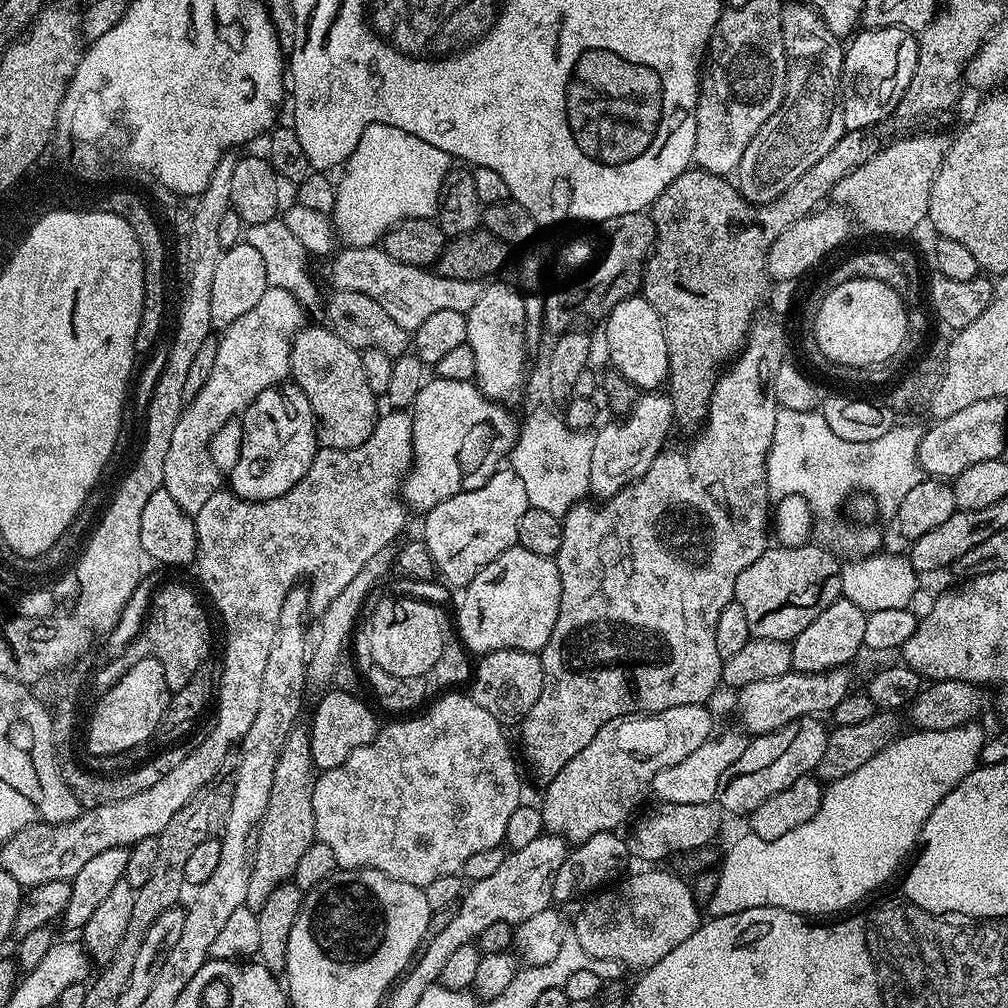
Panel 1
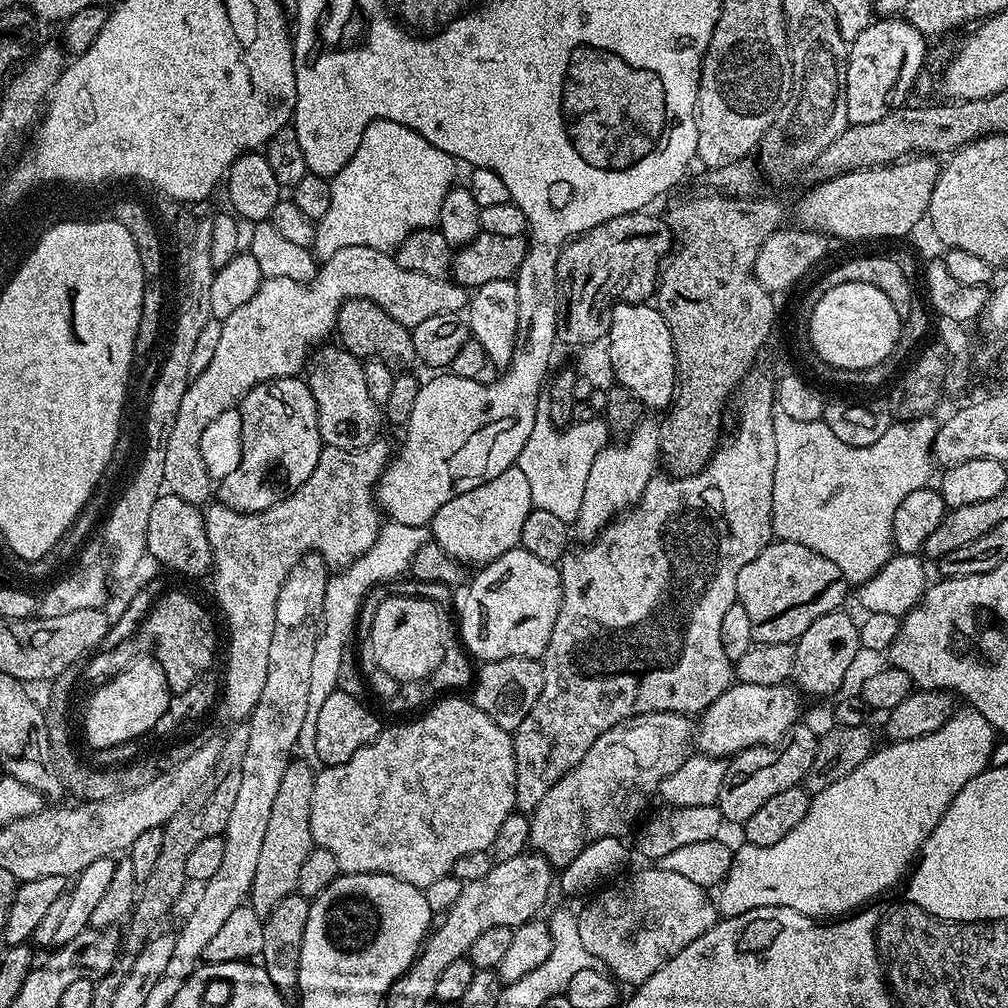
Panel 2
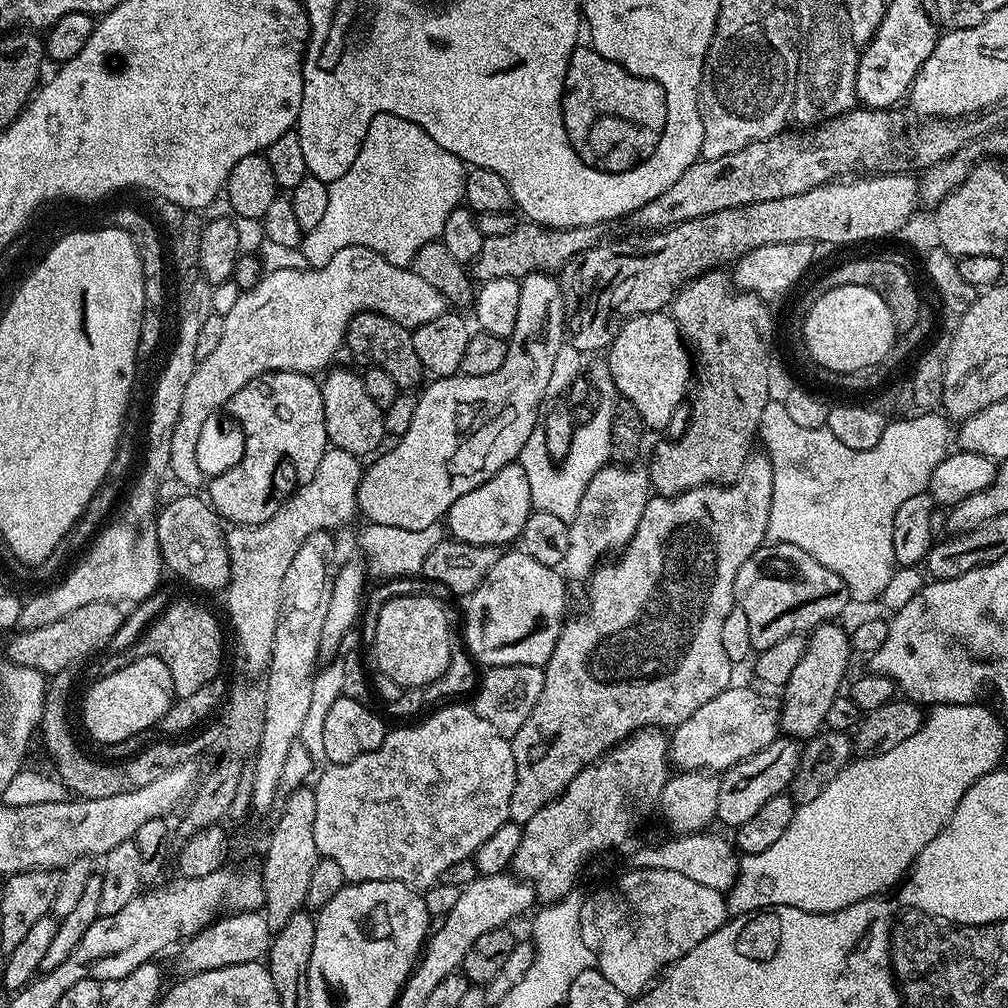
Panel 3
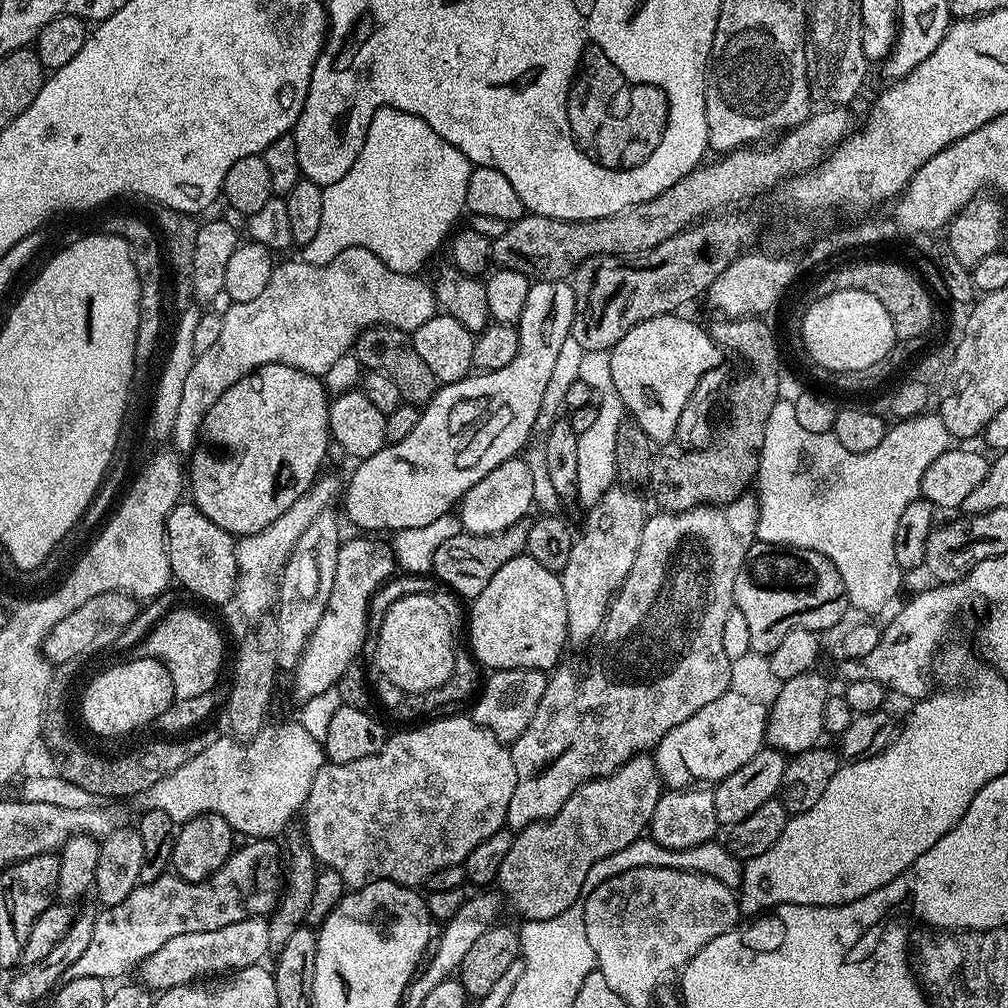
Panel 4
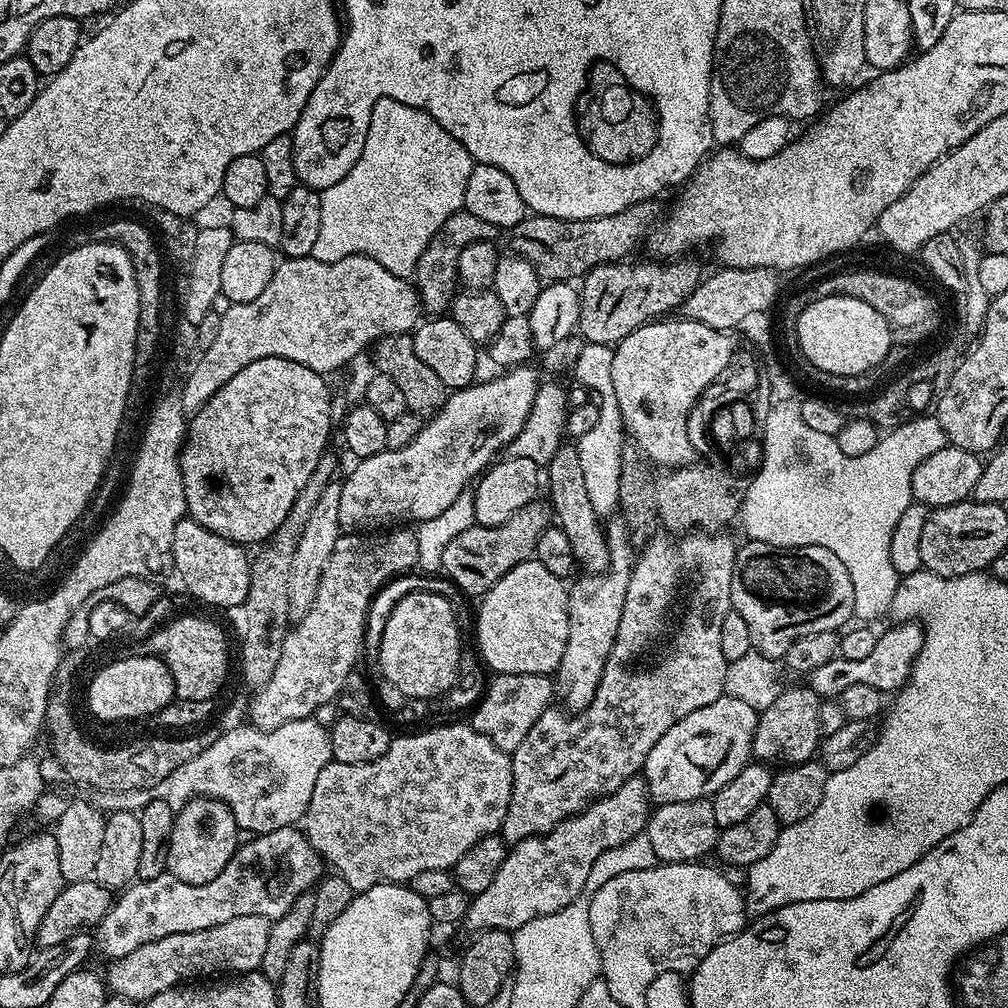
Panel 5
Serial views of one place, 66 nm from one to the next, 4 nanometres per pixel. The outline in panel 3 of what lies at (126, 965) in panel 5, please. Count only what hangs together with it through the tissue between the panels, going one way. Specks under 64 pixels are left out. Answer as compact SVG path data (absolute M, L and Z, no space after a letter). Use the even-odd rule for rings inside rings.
M263 911L232 912L221 915L196 936L183 941L180 964L185 973L218 970L226 966L238 966L246 962L260 962L267 957L274 930L266 922Z

